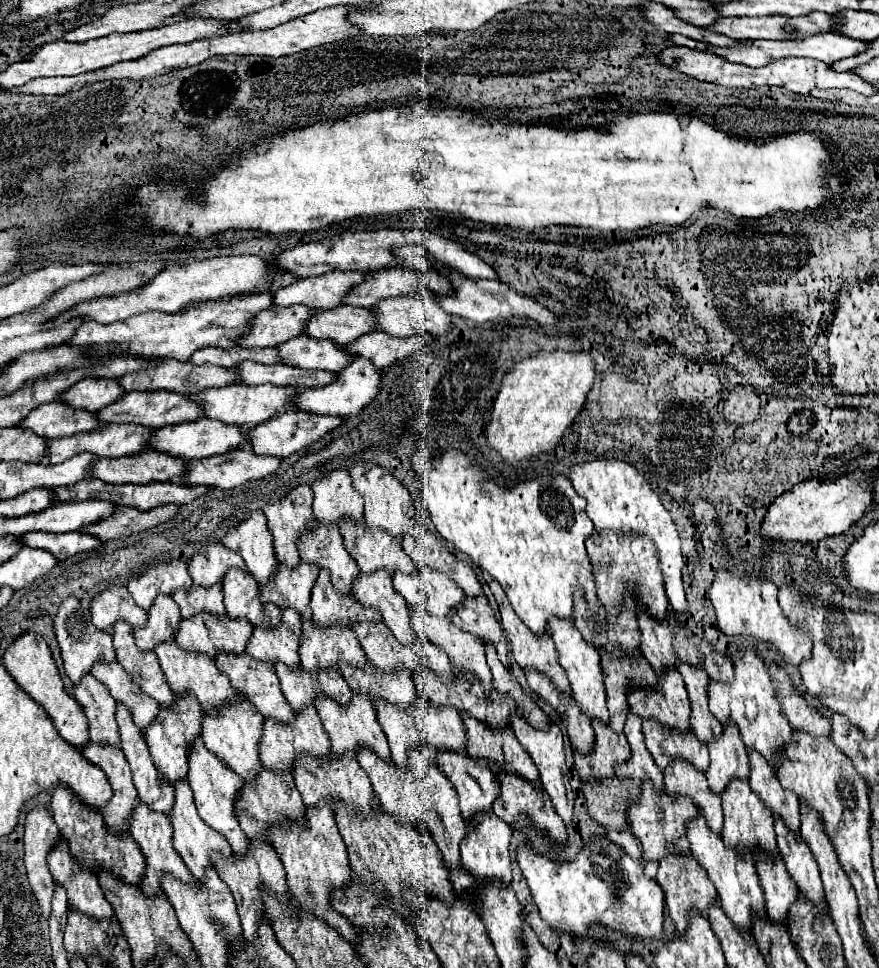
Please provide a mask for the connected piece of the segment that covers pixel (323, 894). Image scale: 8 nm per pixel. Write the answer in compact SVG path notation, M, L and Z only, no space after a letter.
M320 803L320 809L308 809L306 813L306 827L282 823L280 827L272 829L272 843L278 851L278 857L284 863L286 877L288 877L288 889L298 899L298 903L312 911L312 915L322 917L332 929L336 929L342 939L346 939L352 947L356 947L356 939L360 939L360 931L352 921L344 915L338 915L338 911L332 907L332 889L342 891L346 885L354 883L354 875L348 863L348 851L344 845L344 839L336 827L334 811L328 803Z

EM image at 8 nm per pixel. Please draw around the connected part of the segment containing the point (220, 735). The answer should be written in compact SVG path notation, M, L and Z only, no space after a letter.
M240 695L240 699L230 705L220 709L214 715L204 717L204 729L202 729L202 741L212 751L222 763L226 763L228 769L236 771L246 785L252 783L262 771L260 763L260 741L264 735L264 717Z

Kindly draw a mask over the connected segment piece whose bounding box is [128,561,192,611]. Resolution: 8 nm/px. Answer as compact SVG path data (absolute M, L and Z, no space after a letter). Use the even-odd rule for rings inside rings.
M182 561L160 563L150 567L144 575L132 579L128 583L128 591L138 607L148 611L152 607L156 595L172 595L176 589L188 591L192 587L192 579L188 575L188 565Z

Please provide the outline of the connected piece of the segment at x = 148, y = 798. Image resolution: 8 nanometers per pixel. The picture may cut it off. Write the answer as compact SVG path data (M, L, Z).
M118 703L118 711L116 711L116 721L118 721L118 727L120 727L120 737L122 737L122 751L130 763L130 769L132 769L132 775L134 775L134 785L138 789L138 799L140 803L148 805L152 811L156 813L162 813L162 815L168 815L172 813L172 803L174 803L174 789L170 783L166 783L162 779L162 775L156 771L152 759L150 759L150 751L148 751L148 745L146 745L146 739L144 735L134 727L132 723L132 717L130 717L130 711Z

